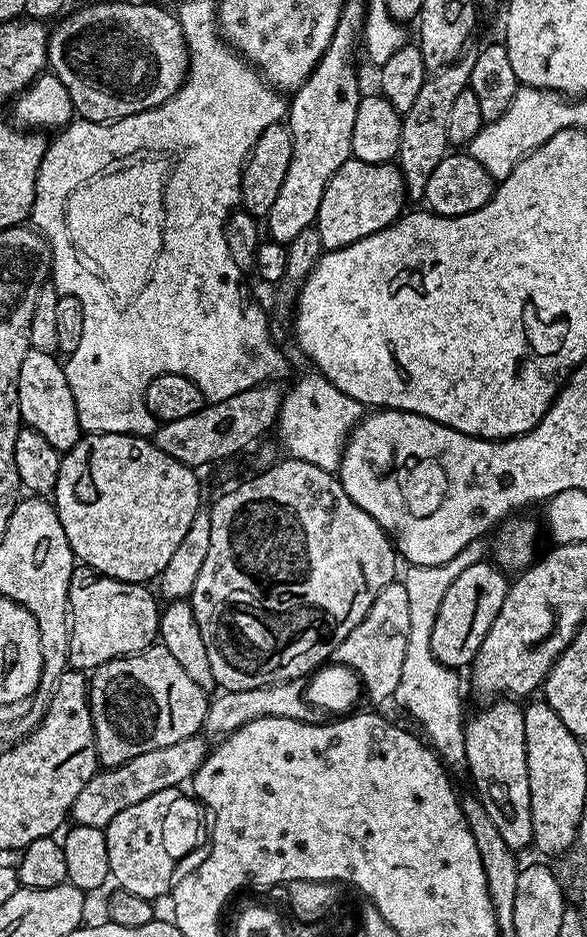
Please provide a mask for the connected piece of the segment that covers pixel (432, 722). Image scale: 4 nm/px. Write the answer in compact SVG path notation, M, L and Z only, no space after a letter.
M457 558L429 568L412 566L407 569L409 572L405 576L403 573L402 581L407 591L407 601L410 602L410 632L402 674L399 675L394 695L394 703L405 708L420 723L419 731L426 737L432 751L440 757L445 769L465 777L469 771L464 737L466 715L464 704L460 701L461 673L455 668L447 668L438 662L438 658L434 658L430 634L434 630L434 618L438 618L438 606L442 606L442 598L446 598L446 590L450 590L450 582L454 582L454 578L466 570L468 563L467 559Z

